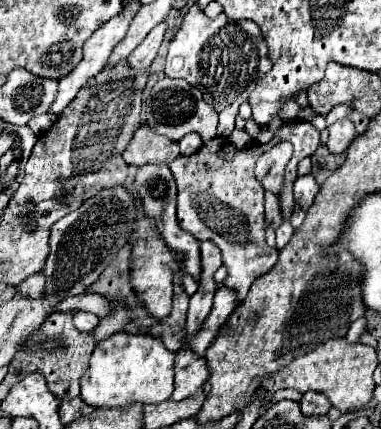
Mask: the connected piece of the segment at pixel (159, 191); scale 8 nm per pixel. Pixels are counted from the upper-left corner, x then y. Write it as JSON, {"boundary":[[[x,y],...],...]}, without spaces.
{"boundary":[[[143,165],[139,167],[137,171],[137,177],[135,177],[135,191],[137,195],[141,197],[141,203],[143,203],[143,209],[145,213],[157,221],[157,227],[159,231],[163,233],[163,239],[167,243],[169,249],[173,249],[175,253],[185,253],[185,261],[183,261],[183,271],[193,275],[195,279],[201,279],[201,253],[199,253],[199,241],[183,231],[177,223],[177,217],[175,217],[175,197],[177,197],[177,187],[175,187],[175,179],[173,179],[173,173],[169,169],[169,165]]]}

